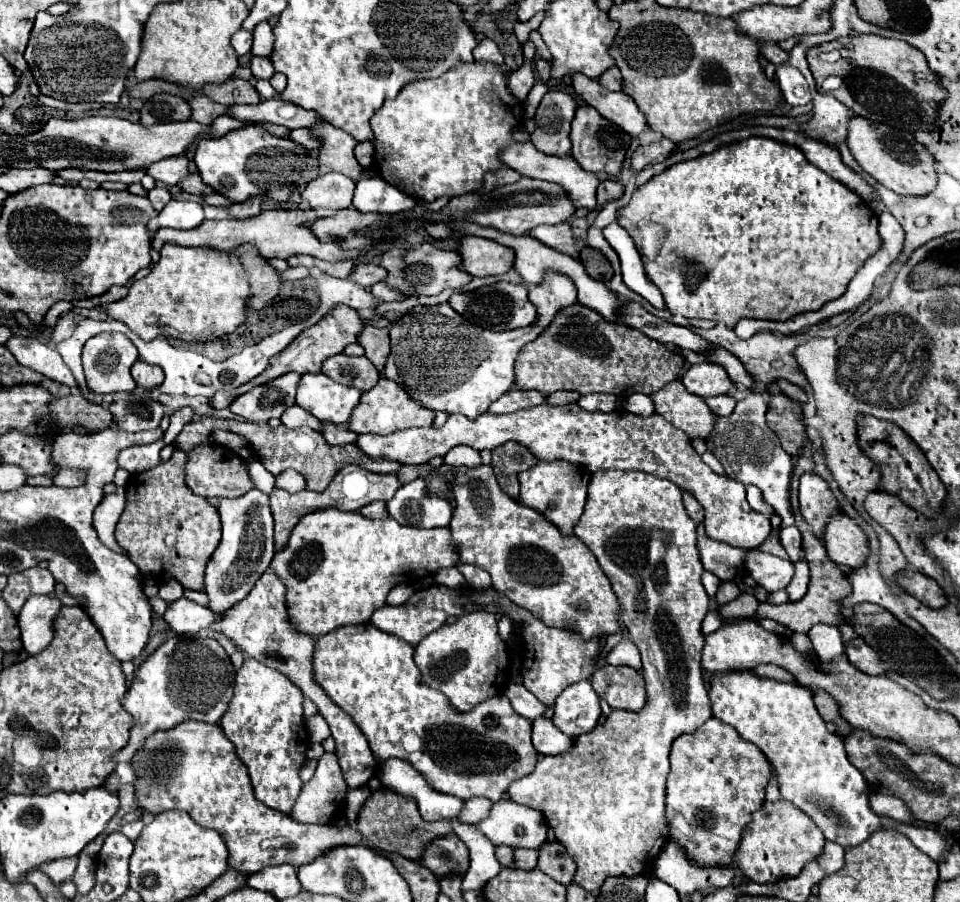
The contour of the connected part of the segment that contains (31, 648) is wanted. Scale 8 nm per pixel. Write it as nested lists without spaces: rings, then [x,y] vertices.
[[[29,596],[17,622],[27,654],[41,652],[53,638],[53,620],[61,608],[55,596]]]

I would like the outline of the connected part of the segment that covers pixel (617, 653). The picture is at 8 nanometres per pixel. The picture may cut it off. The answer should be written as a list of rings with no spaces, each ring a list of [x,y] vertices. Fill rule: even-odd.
[[[623,638],[617,646],[607,652],[605,662],[613,666],[631,666],[635,670],[641,670],[641,654],[637,646],[633,646],[633,642],[627,638]]]

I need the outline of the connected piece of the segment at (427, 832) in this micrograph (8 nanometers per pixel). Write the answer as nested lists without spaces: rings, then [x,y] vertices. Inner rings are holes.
[[[383,788],[379,792],[373,792],[371,798],[365,802],[357,820],[357,830],[367,838],[367,842],[373,848],[385,850],[385,852],[397,852],[409,860],[417,860],[425,844],[429,844],[437,836],[445,836],[451,832],[451,822],[449,820],[425,822],[417,810],[415,800],[403,798]]]

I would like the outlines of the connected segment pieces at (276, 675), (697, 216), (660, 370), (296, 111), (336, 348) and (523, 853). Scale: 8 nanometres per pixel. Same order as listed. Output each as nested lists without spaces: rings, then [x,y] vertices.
[[[255,658],[243,660],[235,676],[235,692],[231,704],[221,718],[221,728],[235,744],[241,762],[249,770],[255,798],[265,806],[287,814],[301,792],[299,768],[305,764],[309,734],[303,720],[303,694],[281,672],[267,668]]]
[[[751,136],[751,138],[735,142],[735,144],[721,146],[713,154],[703,154],[695,160],[685,160],[685,162],[673,164],[665,172],[653,176],[643,186],[635,188],[631,202],[627,206],[619,208],[617,222],[635,240],[635,246],[643,258],[643,264],[645,264],[645,272],[651,278],[651,282],[661,290],[667,310],[671,314],[681,314],[685,318],[707,318],[713,322],[723,322],[729,328],[733,328],[741,318],[789,320],[795,314],[819,310],[823,304],[839,298],[845,292],[849,280],[855,276],[859,266],[869,256],[873,256],[881,244],[881,238],[877,232],[877,214],[857,194],[853,194],[853,190],[849,190],[841,182],[837,182],[831,176],[827,176],[825,172],[821,172],[809,160],[805,160],[801,150],[797,150],[795,146],[775,142],[771,138],[757,138],[757,136]]]
[[[571,304],[561,308],[553,324],[539,338],[525,344],[515,362],[515,386],[519,390],[537,390],[549,396],[557,390],[575,390],[579,394],[607,392],[629,396],[633,392],[651,394],[675,380],[685,366],[681,354],[669,352],[661,342],[619,322],[609,322],[595,310]]]
[[[279,96],[271,100],[261,100],[259,104],[251,104],[251,106],[245,106],[245,104],[229,106],[227,114],[241,122],[271,122],[271,124],[285,126],[289,130],[311,128],[319,120],[315,112],[309,112],[301,106],[285,102]]]
[[[333,306],[333,310],[327,314],[327,318],[323,318],[315,326],[301,332],[281,354],[277,354],[277,358],[269,360],[269,368],[261,376],[261,382],[283,376],[287,372],[297,372],[297,374],[317,374],[317,372],[321,372],[321,364],[329,356],[335,356],[335,354],[343,352],[343,348],[347,344],[353,344],[357,334],[361,332],[361,328],[363,328],[363,322],[361,322],[357,310],[353,310],[349,306]]]
[[[525,848],[515,850],[515,868],[533,870],[535,866],[537,866],[537,850],[525,850]]]

